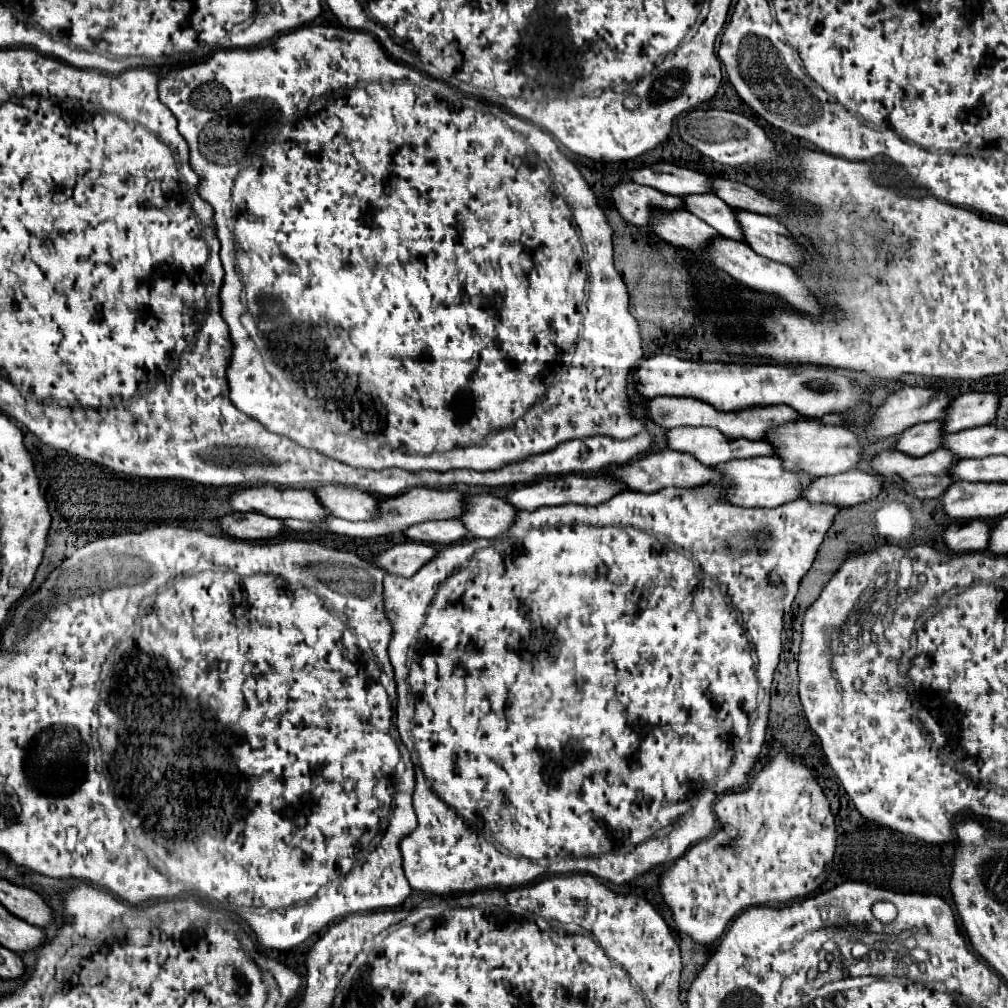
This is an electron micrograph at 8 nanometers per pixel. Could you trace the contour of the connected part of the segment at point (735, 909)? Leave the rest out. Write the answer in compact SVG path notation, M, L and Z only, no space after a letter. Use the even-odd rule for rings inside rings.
M785 746L765 762L749 788L727 792L715 804L715 814L721 826L729 830L717 830L709 838L701 840L659 876L659 890L673 914L677 930L701 946L713 944L735 914L741 914L745 908L799 900L821 888L831 873L837 842L835 818L823 788L813 778L805 758L787 752Z

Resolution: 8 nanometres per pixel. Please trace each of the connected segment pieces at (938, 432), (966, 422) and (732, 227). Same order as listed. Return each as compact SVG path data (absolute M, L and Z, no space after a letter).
M941 422L917 424L907 428L901 434L897 442L897 450L909 456L925 456L943 446L943 436L945 436L945 430Z
M969 392L957 396L943 418L947 432L959 432L975 426L989 426L995 420L1001 394Z
M715 194L685 196L685 206L691 214L713 226L721 236L743 242L743 228L735 218L735 210Z

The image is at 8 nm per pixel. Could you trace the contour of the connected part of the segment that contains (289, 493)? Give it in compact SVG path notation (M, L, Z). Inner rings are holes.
M255 486L239 490L231 496L231 506L239 512L259 512L271 518L299 518L305 522L315 522L315 518L329 518L327 510L313 490L295 488L275 488L275 486Z

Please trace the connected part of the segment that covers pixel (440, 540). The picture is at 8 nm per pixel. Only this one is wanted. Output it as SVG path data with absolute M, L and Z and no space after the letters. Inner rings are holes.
M459 518L451 520L435 520L435 522L419 522L405 530L405 536L423 542L423 544L457 544L467 538L469 530L463 528Z

